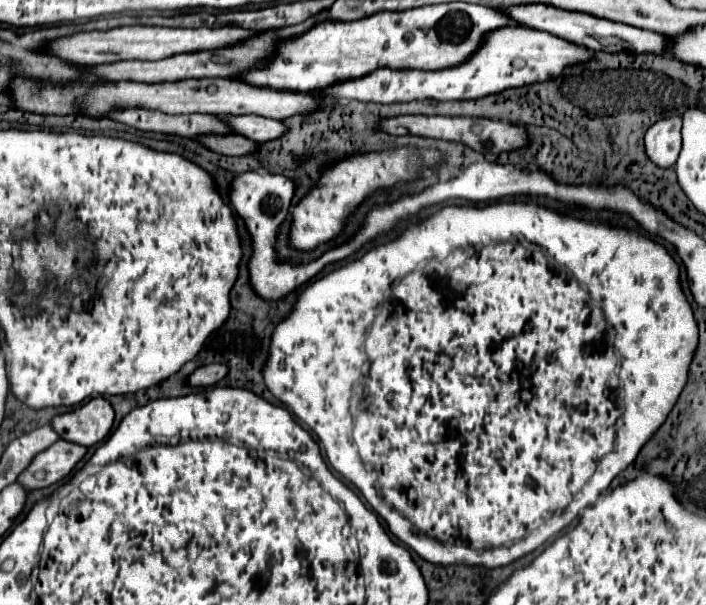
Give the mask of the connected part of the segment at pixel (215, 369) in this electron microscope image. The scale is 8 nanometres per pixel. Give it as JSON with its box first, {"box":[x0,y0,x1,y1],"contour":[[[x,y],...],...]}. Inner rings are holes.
{"box":[186,365,226,387],"contour":[[[204,365],[204,367],[198,367],[186,381],[190,387],[208,387],[208,385],[214,385],[216,381],[220,381],[224,375],[226,375],[226,367],[224,365]]]}

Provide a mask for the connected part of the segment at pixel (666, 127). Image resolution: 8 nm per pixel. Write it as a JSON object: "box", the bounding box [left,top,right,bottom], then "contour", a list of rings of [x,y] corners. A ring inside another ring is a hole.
{"box":[646,115,682,167],"contour":[[[670,115],[646,131],[646,153],[658,167],[672,167],[680,153],[682,117]]]}

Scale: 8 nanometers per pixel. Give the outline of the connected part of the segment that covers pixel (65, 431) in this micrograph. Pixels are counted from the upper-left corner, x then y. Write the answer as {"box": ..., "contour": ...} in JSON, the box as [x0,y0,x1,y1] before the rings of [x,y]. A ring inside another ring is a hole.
{"box":[50,397,114,447],"contour":[[[104,397],[86,401],[84,405],[56,415],[50,425],[64,441],[72,441],[84,447],[100,443],[114,423],[114,409]]]}

